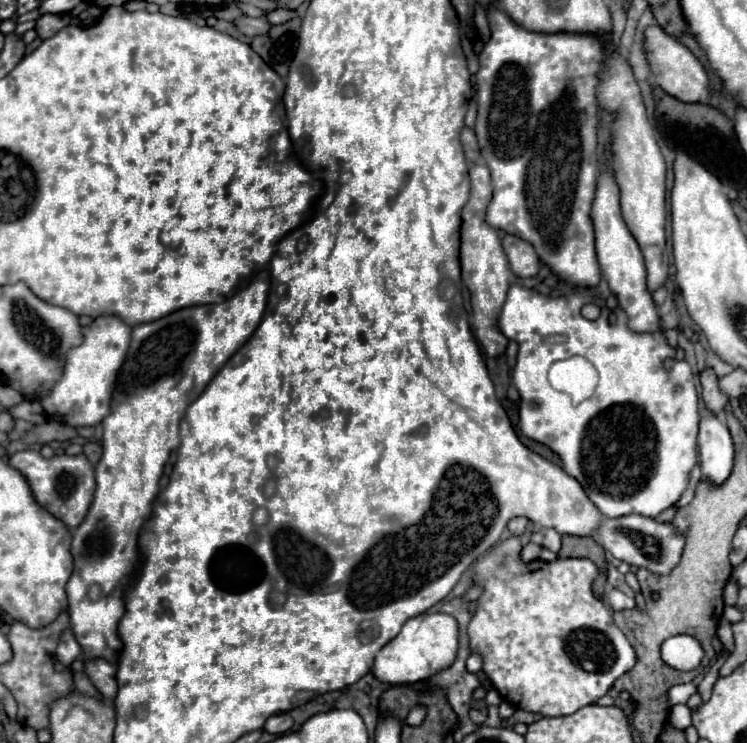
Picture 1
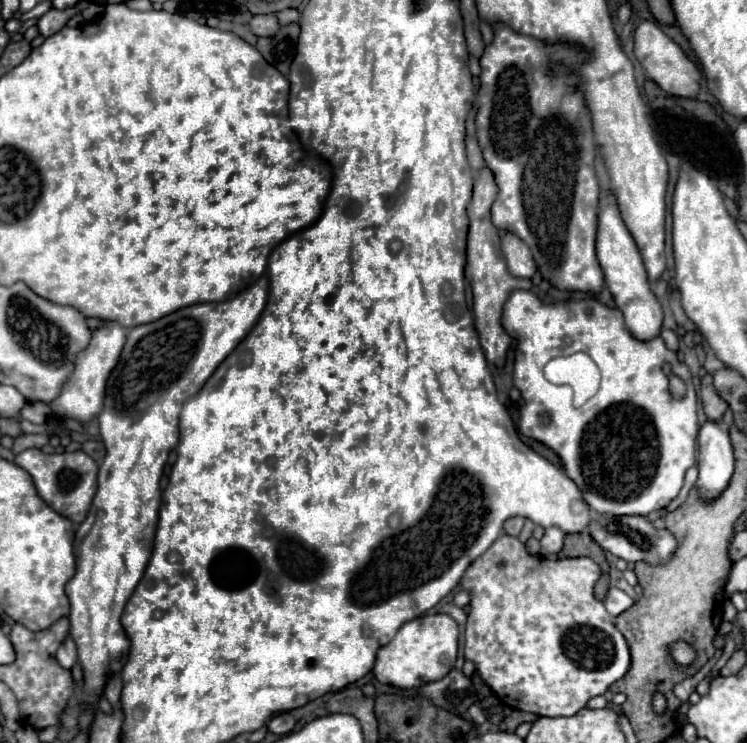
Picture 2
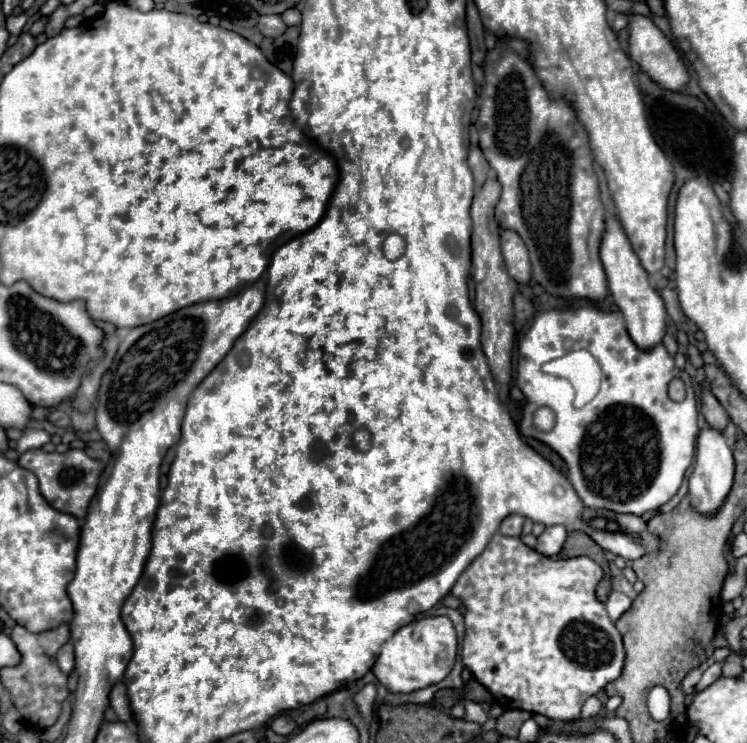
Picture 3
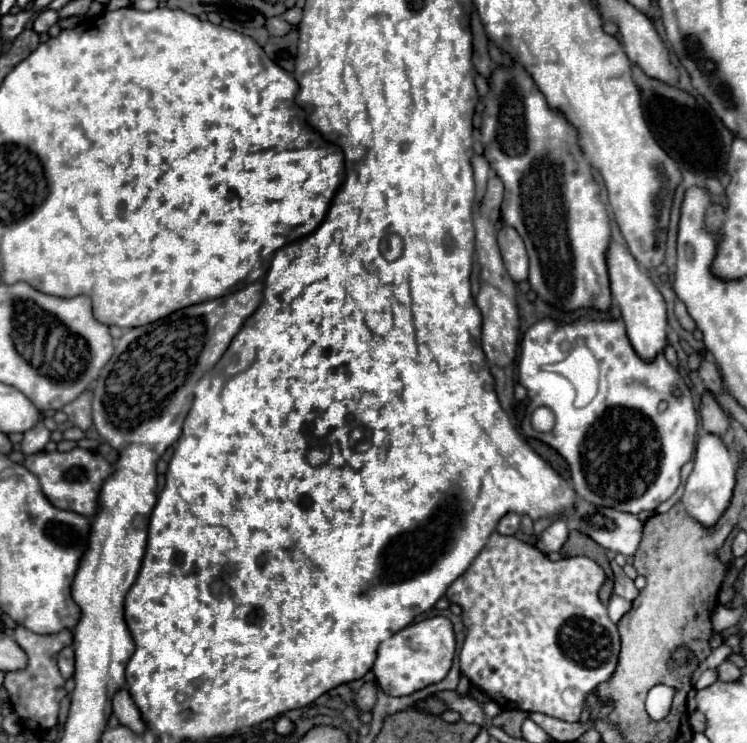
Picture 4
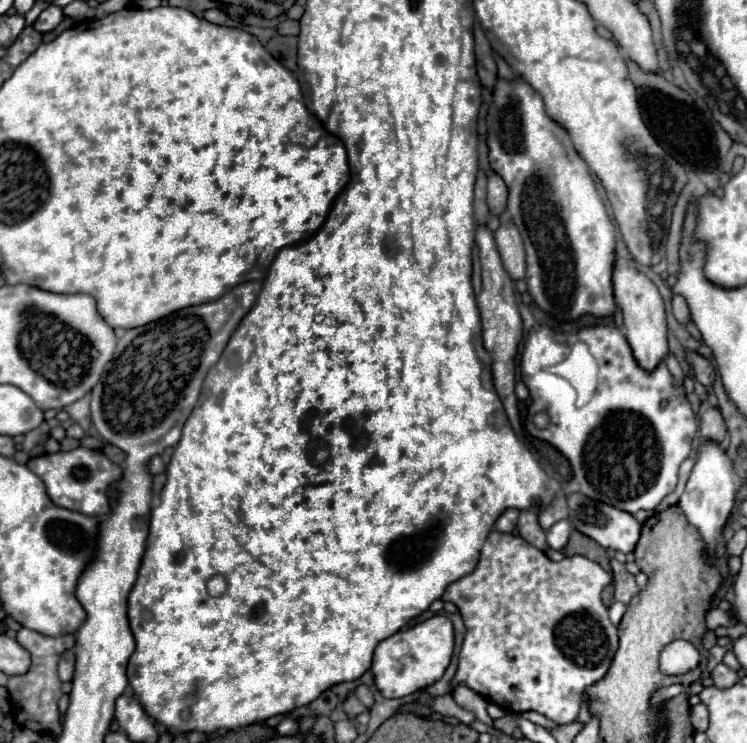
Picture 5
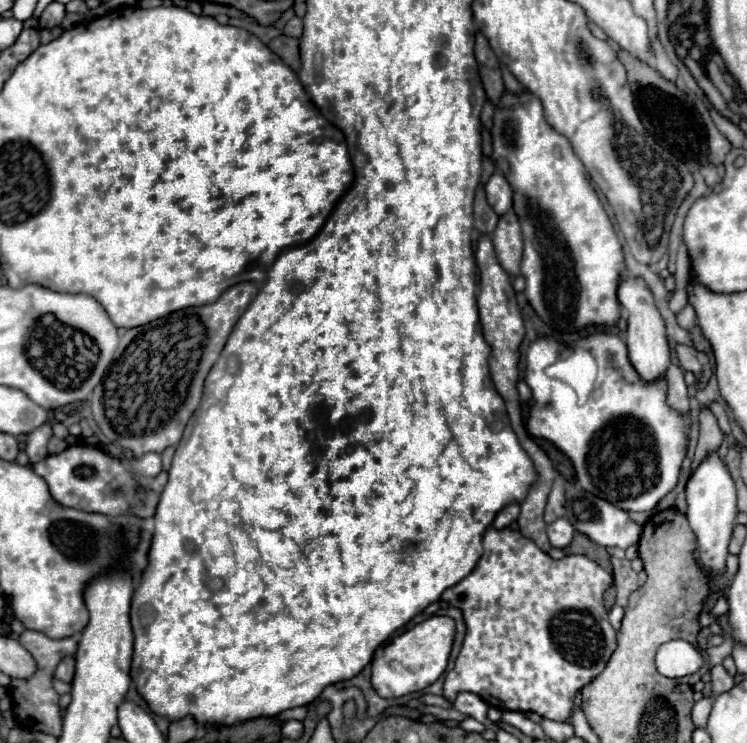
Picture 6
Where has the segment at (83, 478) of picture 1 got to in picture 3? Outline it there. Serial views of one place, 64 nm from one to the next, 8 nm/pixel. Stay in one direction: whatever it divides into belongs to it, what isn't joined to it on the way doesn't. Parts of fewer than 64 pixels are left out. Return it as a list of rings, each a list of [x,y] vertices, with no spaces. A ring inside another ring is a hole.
[[[28,450],[28,452],[20,454],[18,464],[36,474],[40,494],[50,502],[52,508],[56,508],[64,514],[70,514],[78,520],[86,518],[88,504],[90,504],[92,496],[96,494],[98,478],[100,478],[100,472],[104,468],[102,462],[86,456],[84,450],[68,450],[64,454],[58,454],[58,452],[48,454],[44,450]],[[56,456],[64,456],[64,458],[56,458]]]

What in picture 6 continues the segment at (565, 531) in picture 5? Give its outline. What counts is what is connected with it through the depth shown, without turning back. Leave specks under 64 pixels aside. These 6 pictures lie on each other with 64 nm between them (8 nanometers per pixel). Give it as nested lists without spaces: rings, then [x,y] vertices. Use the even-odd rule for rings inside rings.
[[[560,518],[546,528],[546,534],[554,548],[566,548],[574,536],[574,528],[566,518]]]

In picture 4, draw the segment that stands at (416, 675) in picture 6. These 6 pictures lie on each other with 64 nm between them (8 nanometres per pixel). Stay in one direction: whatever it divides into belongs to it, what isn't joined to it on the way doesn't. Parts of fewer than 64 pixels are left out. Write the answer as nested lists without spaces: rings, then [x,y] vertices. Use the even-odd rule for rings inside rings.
[[[446,616],[424,618],[416,624],[402,628],[390,640],[380,644],[372,672],[376,674],[378,684],[388,696],[408,696],[416,690],[422,690],[430,684],[444,680],[444,676],[452,666],[454,652],[456,652],[456,638],[452,622]]]

